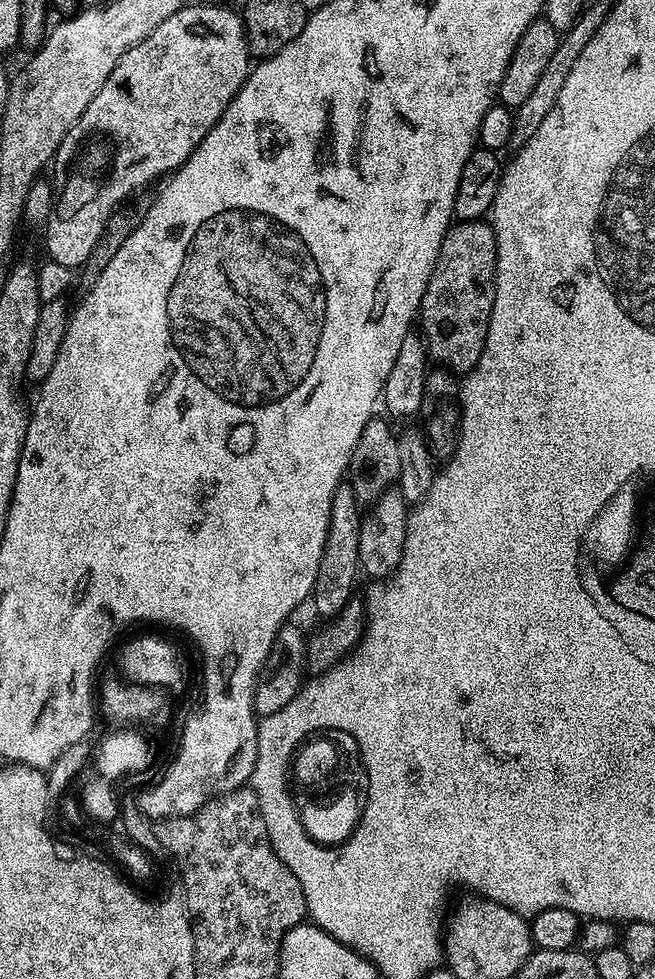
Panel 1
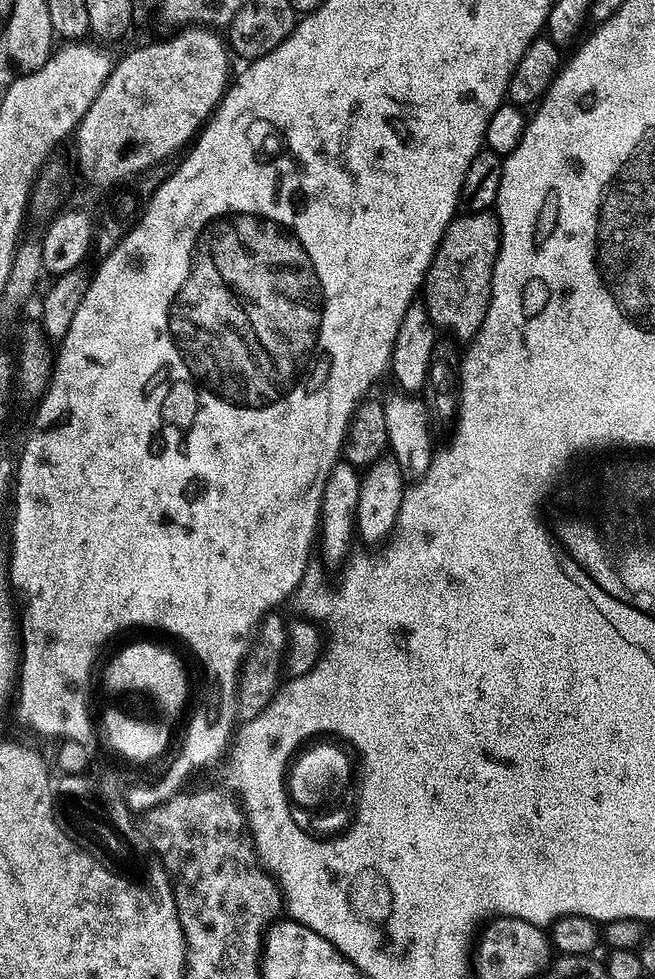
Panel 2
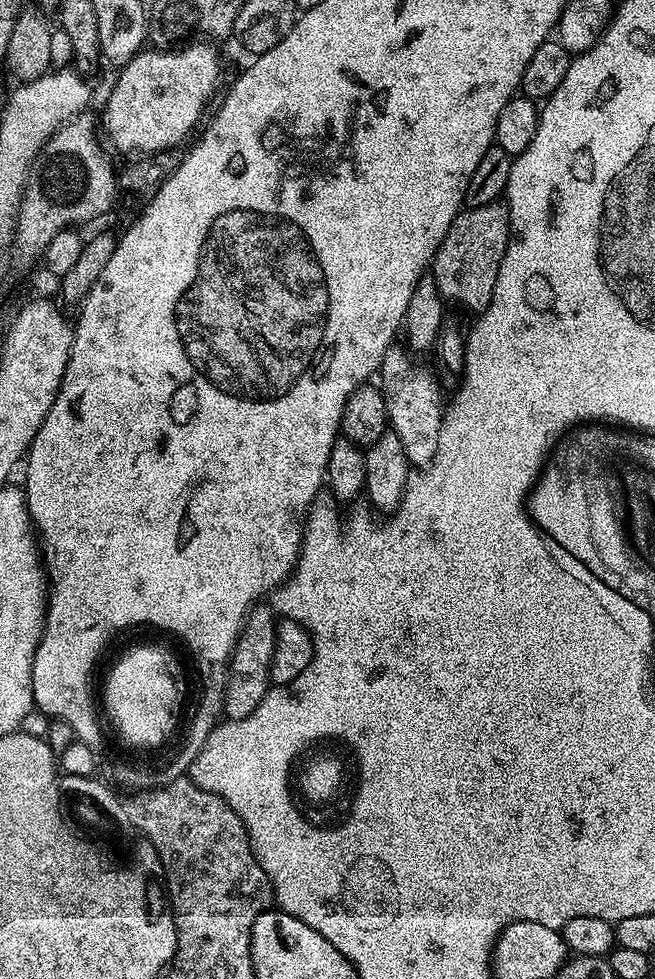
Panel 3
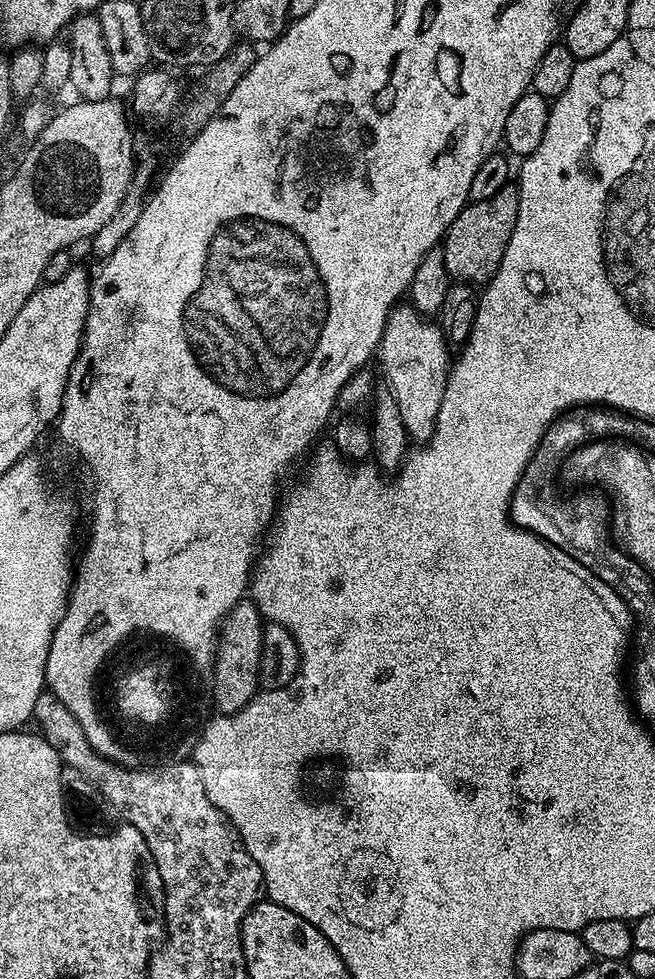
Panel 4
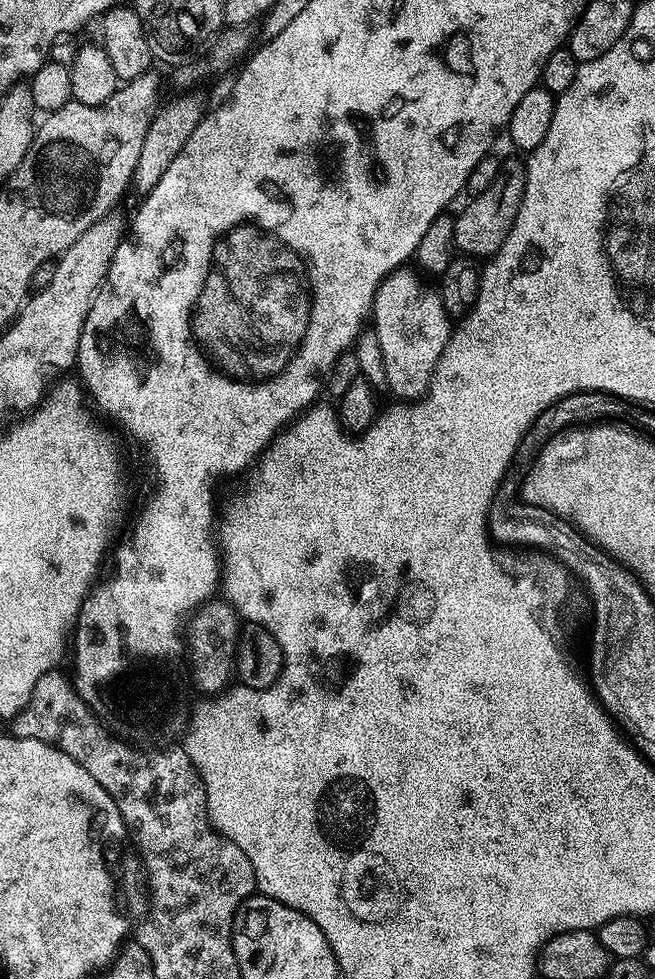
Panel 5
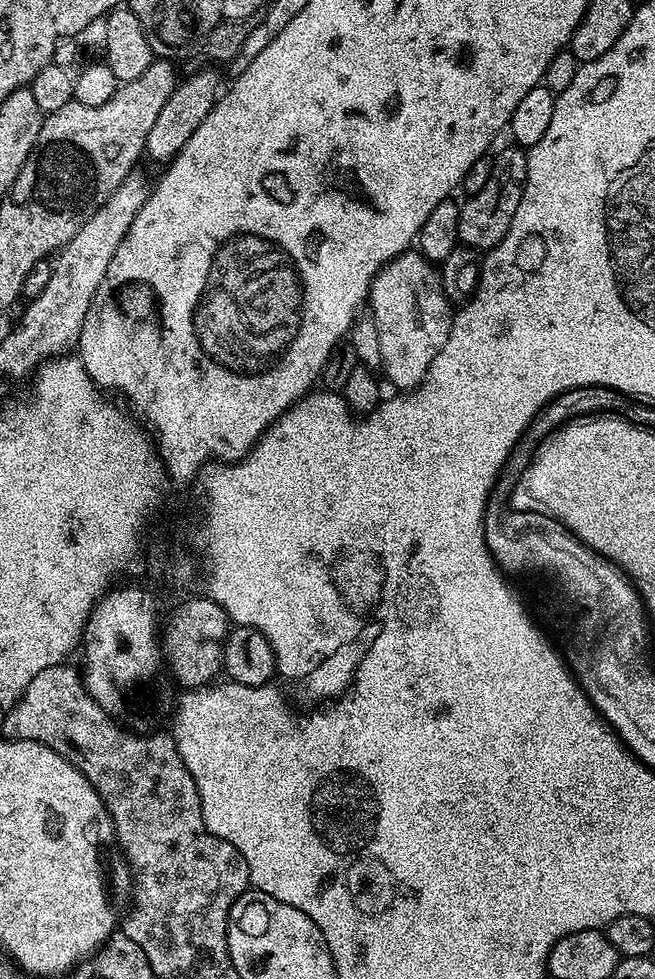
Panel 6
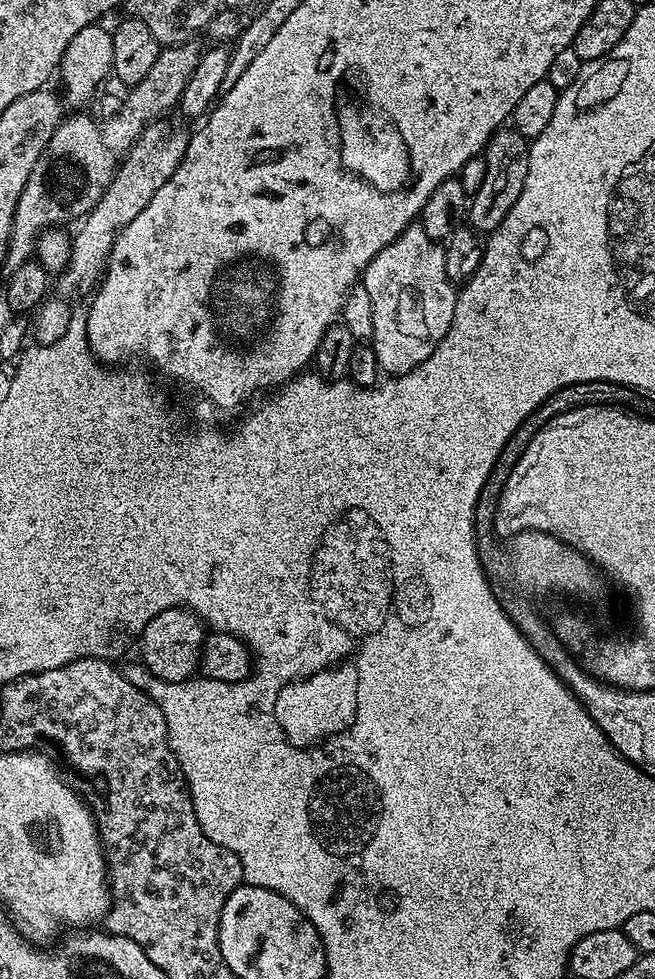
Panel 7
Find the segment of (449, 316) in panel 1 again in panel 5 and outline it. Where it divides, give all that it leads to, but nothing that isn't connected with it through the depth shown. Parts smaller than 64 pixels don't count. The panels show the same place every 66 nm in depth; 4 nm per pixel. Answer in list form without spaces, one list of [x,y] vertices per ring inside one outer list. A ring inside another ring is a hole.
[[[512,160],[503,165],[502,171],[482,194],[472,196],[469,204],[457,215],[454,220],[454,234],[452,235],[455,247],[460,248],[465,257],[491,258],[506,242],[506,234],[510,234],[510,226],[514,226],[514,218],[518,218],[518,206],[522,206],[522,198],[526,190],[526,168],[523,163]]]

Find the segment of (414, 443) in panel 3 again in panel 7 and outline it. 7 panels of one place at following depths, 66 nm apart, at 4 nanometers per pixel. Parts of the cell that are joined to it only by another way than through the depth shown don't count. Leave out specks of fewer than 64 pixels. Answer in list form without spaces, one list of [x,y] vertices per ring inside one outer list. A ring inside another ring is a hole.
[[[412,223],[397,240],[389,244],[392,246],[392,268],[380,268],[380,264],[370,262],[364,271],[362,283],[374,305],[374,330],[370,347],[378,358],[381,373],[393,377],[406,374],[426,362],[426,358],[434,354],[438,342],[446,338],[454,322],[457,289],[446,274],[443,247],[431,240],[419,223]]]

